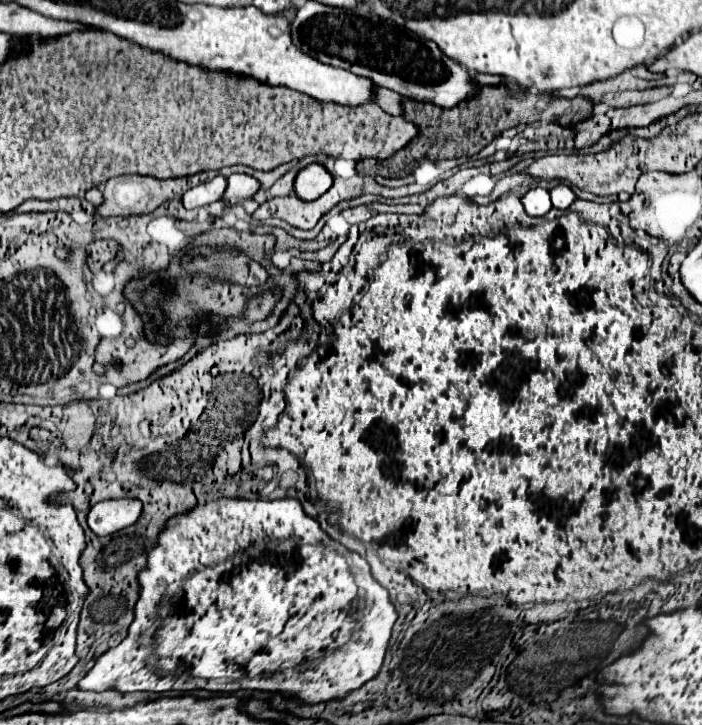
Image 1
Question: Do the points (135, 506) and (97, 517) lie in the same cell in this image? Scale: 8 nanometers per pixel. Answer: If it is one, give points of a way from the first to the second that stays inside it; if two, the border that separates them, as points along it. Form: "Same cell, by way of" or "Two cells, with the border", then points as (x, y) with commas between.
Same cell, by way of (116, 505)

